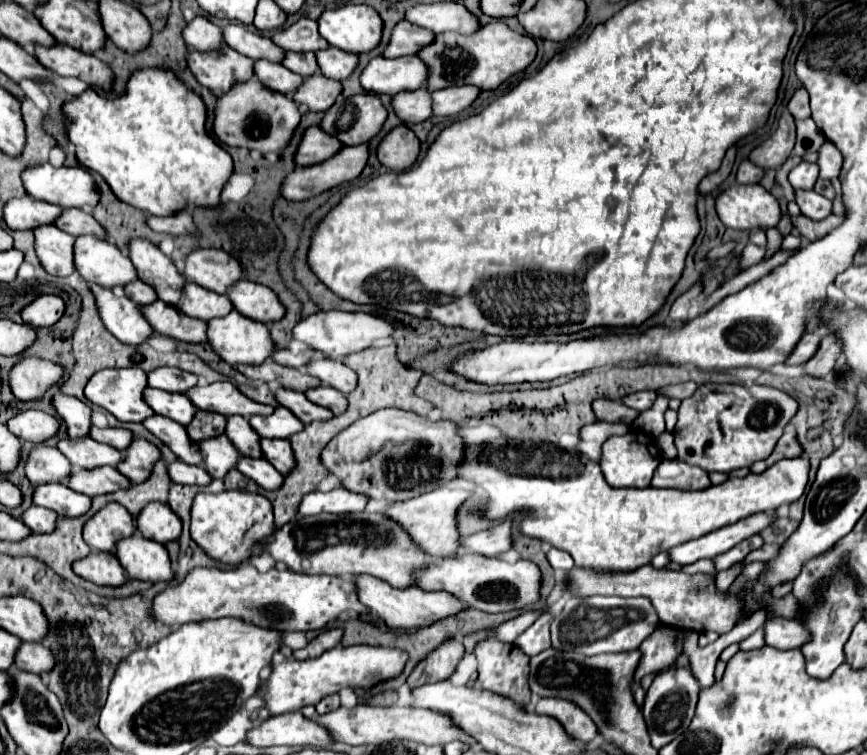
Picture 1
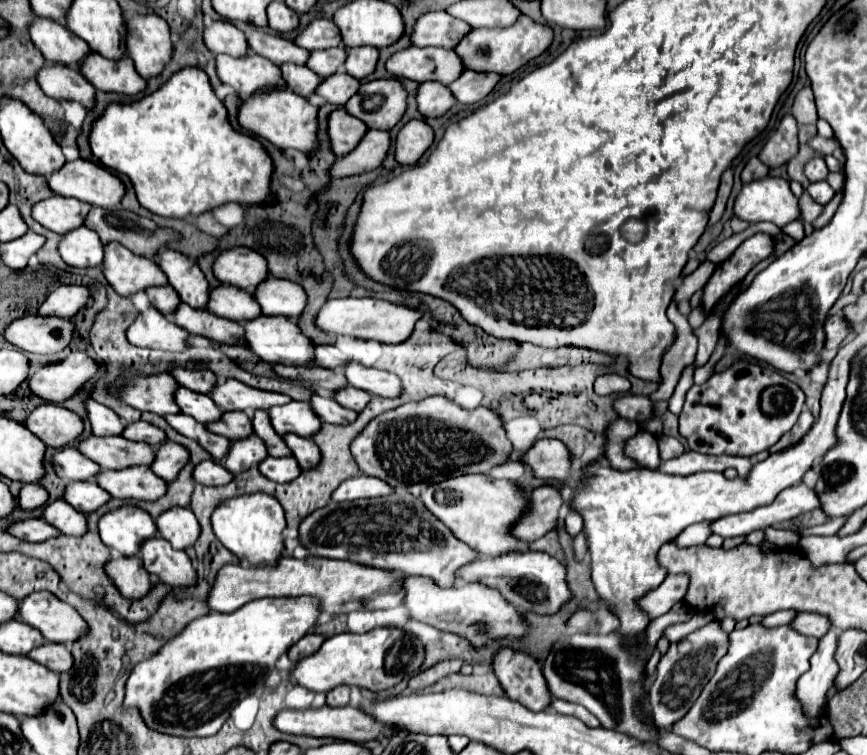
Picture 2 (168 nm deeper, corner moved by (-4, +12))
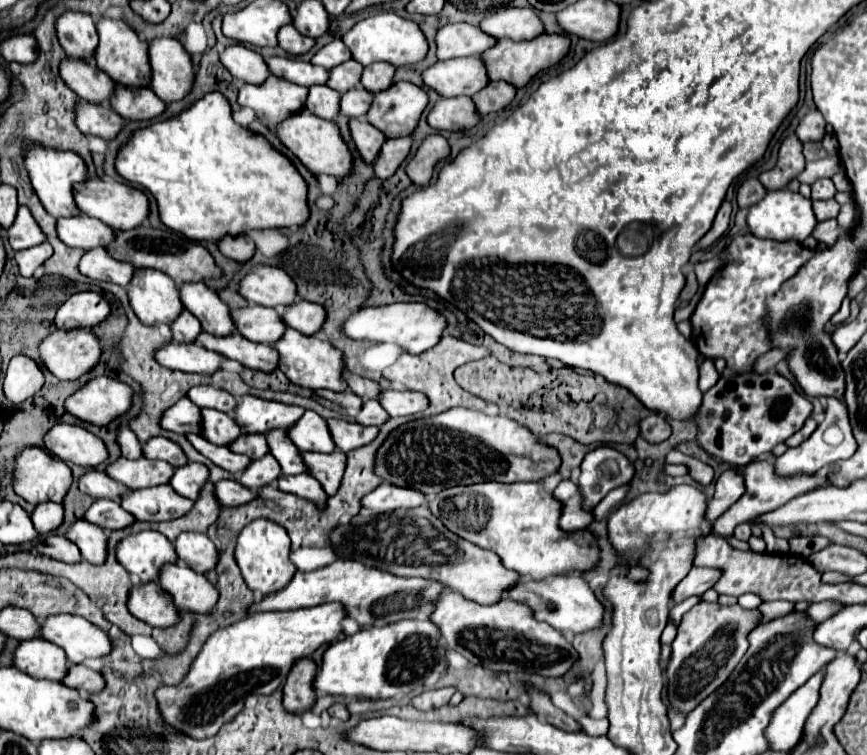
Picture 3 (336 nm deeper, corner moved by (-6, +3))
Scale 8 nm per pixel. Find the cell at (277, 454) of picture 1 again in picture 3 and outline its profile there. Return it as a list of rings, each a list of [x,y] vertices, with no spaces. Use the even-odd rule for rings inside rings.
[[[340,451],[334,453],[302,453],[302,461],[306,465],[306,471],[320,481],[322,489],[328,495],[334,495],[338,491],[338,485],[342,481],[342,469],[344,469],[344,457]]]

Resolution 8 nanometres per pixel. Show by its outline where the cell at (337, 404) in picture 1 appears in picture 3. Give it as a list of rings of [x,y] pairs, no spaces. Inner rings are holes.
[[[376,399],[364,401],[360,413],[356,415],[356,421],[362,425],[382,425],[382,421],[388,419],[388,413],[382,409],[382,405]]]

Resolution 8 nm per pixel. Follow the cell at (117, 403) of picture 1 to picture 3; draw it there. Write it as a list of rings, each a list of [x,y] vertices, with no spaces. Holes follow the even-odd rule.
[[[182,397],[178,399],[176,405],[164,411],[160,425],[168,431],[186,435],[186,433],[198,433],[198,421],[200,421],[198,407],[188,397]]]

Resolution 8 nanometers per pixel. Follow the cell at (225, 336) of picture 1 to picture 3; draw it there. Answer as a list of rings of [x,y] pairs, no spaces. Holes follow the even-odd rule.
[[[286,327],[284,335],[272,343],[272,347],[278,351],[278,367],[282,373],[296,385],[308,387],[308,389],[332,389],[332,391],[346,391],[346,383],[342,381],[340,373],[344,369],[342,353],[336,351],[328,341],[318,339],[314,335],[302,335],[300,331]]]

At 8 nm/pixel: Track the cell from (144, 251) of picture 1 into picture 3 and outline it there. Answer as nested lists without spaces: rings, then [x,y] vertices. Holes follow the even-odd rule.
[[[202,281],[178,285],[182,305],[198,317],[202,329],[212,335],[230,335],[234,333],[234,323],[230,323],[230,311],[220,301],[218,293],[206,287]]]

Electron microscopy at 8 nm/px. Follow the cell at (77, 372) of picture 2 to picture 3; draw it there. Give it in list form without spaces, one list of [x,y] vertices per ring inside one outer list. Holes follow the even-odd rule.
[[[92,377],[84,387],[66,397],[64,407],[74,417],[94,423],[108,425],[112,419],[128,411],[132,403],[132,389],[110,377]]]

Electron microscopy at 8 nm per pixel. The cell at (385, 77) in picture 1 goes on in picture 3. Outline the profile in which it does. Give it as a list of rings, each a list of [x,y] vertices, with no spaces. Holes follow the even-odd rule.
[[[462,57],[436,61],[422,73],[422,81],[442,97],[470,97],[474,91],[478,93],[478,89],[486,87],[488,77],[478,57]]]

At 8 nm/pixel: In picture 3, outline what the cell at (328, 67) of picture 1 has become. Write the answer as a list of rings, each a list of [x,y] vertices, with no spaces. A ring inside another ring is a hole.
[[[370,63],[368,67],[364,67],[364,73],[362,73],[362,85],[366,91],[370,93],[376,93],[376,91],[382,91],[386,87],[392,85],[392,75],[394,75],[396,67],[390,65],[390,63]]]

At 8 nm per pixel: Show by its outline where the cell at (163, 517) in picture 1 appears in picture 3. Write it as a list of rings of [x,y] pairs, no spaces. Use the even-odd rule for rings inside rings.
[[[180,533],[174,541],[178,561],[188,565],[190,569],[198,573],[206,573],[208,569],[214,569],[214,561],[218,559],[218,553],[214,553],[214,543],[206,537],[206,533]]]

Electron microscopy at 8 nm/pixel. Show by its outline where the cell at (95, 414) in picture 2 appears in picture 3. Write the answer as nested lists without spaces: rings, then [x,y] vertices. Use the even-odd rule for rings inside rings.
[[[120,425],[118,431],[116,431],[116,441],[120,445],[120,451],[124,457],[142,457],[142,445],[138,441],[138,437],[126,427],[126,425]]]

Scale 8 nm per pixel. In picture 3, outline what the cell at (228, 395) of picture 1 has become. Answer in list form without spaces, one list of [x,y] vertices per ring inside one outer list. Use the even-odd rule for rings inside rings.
[[[242,395],[236,405],[236,423],[244,433],[266,433],[268,429],[286,429],[304,409],[296,405],[284,405],[276,401],[266,401],[254,395]]]

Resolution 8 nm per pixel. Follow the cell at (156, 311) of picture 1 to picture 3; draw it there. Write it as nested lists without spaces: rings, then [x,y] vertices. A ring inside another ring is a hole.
[[[200,331],[200,335],[196,337],[196,343],[202,343],[206,349],[222,353],[224,357],[234,359],[250,369],[258,369],[258,371],[268,373],[268,371],[274,371],[278,367],[278,353],[274,353],[274,349],[270,345],[248,341],[240,333],[216,337],[216,335]]]

